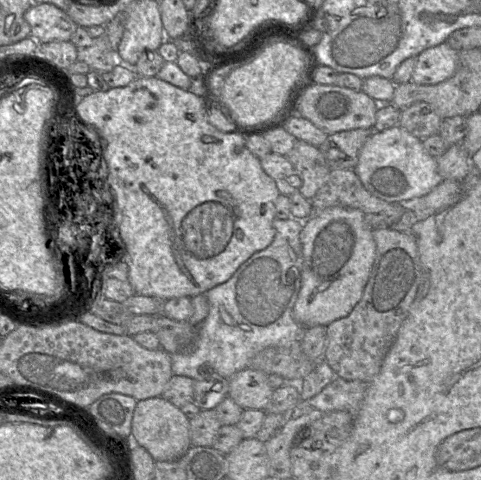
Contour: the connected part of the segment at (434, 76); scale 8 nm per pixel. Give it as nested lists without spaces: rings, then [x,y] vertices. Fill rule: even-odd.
[[[447,42],[427,48],[417,56],[411,81],[435,85],[451,78],[457,69],[459,51]]]

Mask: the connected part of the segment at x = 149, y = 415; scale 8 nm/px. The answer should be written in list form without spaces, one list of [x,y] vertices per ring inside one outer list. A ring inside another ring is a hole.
[[[160,396],[137,401],[132,417],[131,435],[155,461],[177,460],[191,447],[189,419],[180,408]]]

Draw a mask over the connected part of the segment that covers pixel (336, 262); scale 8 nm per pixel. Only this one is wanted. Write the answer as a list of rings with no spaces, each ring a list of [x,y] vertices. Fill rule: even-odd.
[[[341,206],[313,213],[303,221],[305,226],[300,233],[303,256],[301,289],[293,307],[293,317],[305,328],[327,326],[337,319],[348,316],[363,295],[376,257],[373,229],[365,221],[365,215],[361,210]]]

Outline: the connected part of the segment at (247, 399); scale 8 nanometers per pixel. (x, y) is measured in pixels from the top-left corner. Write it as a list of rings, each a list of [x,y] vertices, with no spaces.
[[[245,368],[229,378],[228,397],[243,409],[265,410],[273,391],[268,374],[260,370]]]

